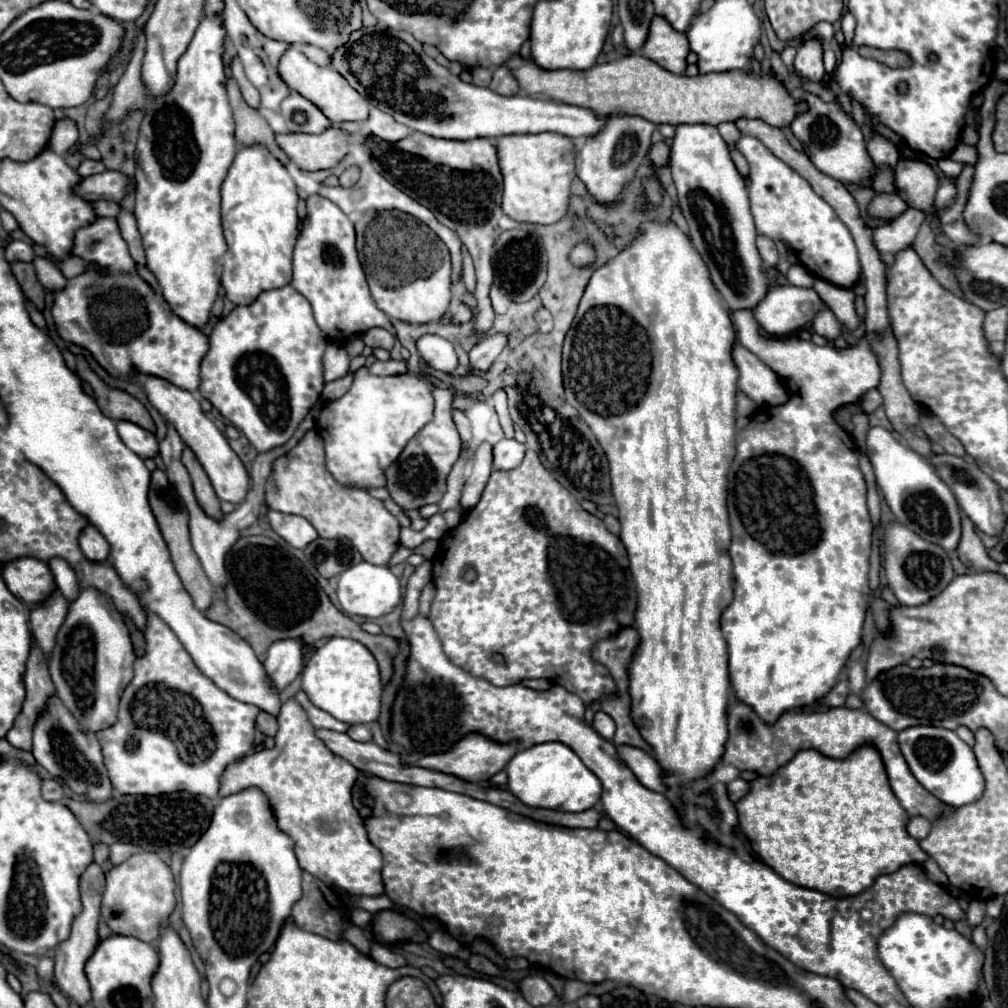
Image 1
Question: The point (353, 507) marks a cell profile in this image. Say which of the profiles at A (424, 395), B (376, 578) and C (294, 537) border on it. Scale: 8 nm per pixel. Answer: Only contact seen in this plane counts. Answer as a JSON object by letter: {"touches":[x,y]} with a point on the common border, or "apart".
{"A":{"touches":[328,471]},"B":{"touches":[372,563]},"C":{"touches":[297,515]}}

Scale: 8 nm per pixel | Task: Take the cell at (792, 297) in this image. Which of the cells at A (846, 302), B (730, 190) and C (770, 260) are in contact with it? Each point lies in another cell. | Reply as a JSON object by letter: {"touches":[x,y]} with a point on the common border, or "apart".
{"A":{"touches":[821,296]},"B":{"touches":[764,296]},"C":"apart"}

